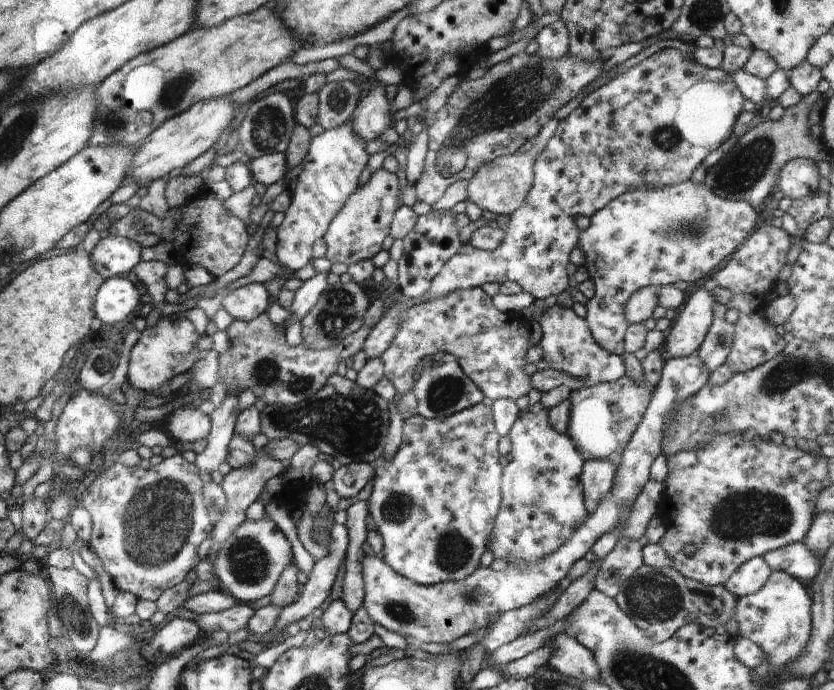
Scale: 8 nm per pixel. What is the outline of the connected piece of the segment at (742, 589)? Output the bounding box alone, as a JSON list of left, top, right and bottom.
[723,557,772,598]

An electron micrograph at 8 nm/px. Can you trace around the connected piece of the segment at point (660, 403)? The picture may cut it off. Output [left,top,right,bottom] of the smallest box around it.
[362,352,709,644]

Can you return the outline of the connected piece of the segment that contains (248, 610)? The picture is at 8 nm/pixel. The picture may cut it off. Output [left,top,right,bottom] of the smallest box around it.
[197,603,255,636]

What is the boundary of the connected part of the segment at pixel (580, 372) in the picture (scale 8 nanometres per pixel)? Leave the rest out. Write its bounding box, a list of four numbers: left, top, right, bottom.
[537,304,626,386]

